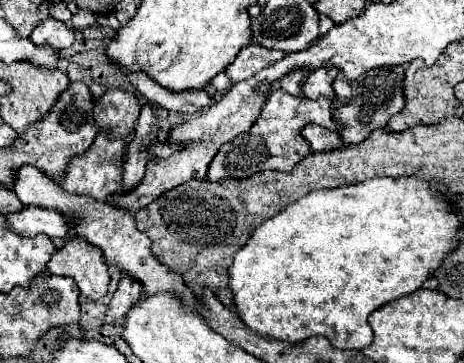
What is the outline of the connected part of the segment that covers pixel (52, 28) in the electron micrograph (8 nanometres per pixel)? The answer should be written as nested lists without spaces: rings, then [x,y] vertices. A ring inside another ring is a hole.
[[[50,17],[50,19],[40,21],[36,25],[30,39],[36,45],[52,45],[52,47],[58,47],[58,49],[66,49],[74,43],[74,29],[70,29],[66,23]]]

